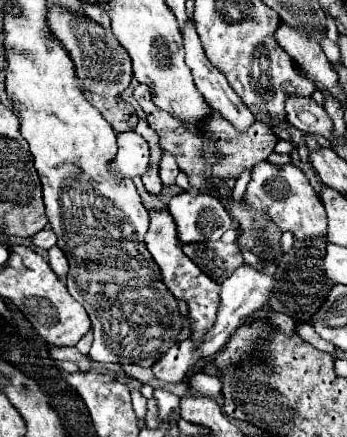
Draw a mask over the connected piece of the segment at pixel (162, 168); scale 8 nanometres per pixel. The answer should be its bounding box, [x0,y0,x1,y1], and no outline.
[159,153,179,185]

